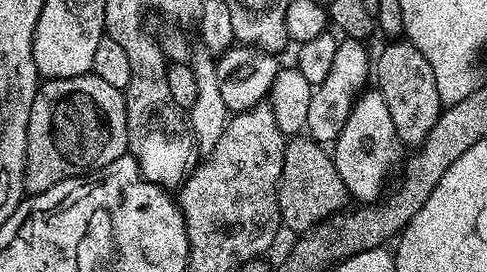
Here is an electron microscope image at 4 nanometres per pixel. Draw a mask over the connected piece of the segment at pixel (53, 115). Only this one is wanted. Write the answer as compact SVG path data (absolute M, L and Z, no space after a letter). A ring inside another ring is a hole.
M94 73L82 74L76 78L49 78L40 85L35 93L35 99L29 112L29 128L27 129L27 151L25 152L25 172L23 173L23 188L28 195L40 194L53 184L61 184L70 178L82 178L84 174L94 174L96 170L105 168L105 164L113 164L123 154L128 153L127 148L127 100L124 91L113 88L106 80L96 78Z

